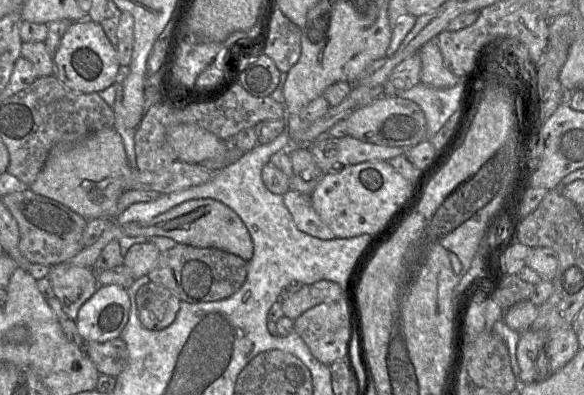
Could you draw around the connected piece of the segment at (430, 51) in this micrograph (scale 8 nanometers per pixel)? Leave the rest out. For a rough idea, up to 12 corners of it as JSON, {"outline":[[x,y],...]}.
{"outline":[[437,37],[419,50],[420,82],[439,89],[461,80],[444,64]]}

